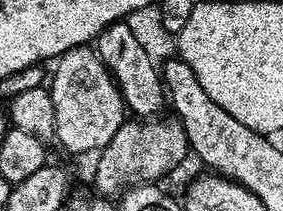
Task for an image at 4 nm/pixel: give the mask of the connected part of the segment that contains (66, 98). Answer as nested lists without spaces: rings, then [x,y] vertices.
[[[77,45],[62,54],[58,64],[62,65],[56,66],[54,73],[52,69],[48,81],[52,111],[56,111],[53,140],[70,153],[97,154],[127,120],[128,110],[121,91],[93,48]]]

